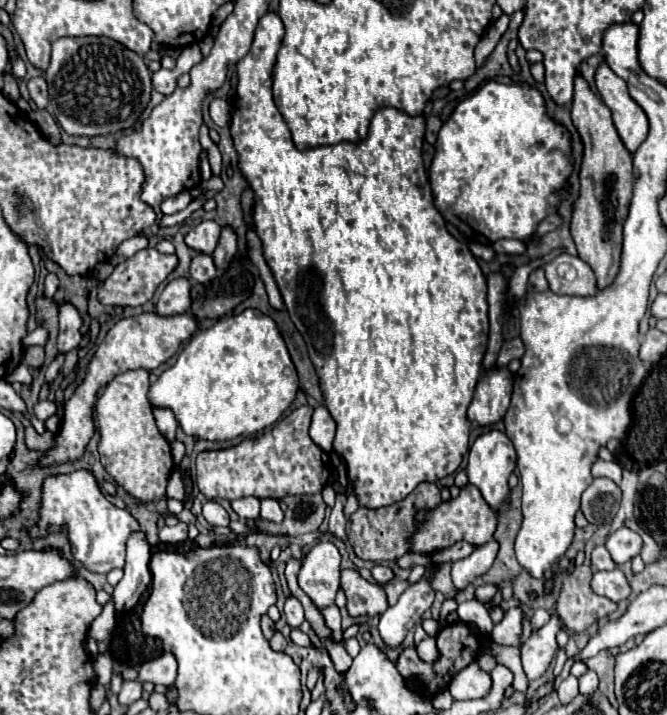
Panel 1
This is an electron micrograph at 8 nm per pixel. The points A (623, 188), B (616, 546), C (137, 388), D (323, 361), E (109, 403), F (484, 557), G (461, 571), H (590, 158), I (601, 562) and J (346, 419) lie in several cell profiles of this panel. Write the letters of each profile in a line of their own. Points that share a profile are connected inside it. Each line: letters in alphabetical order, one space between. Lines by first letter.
A H
B
C E
D J
F G
I

